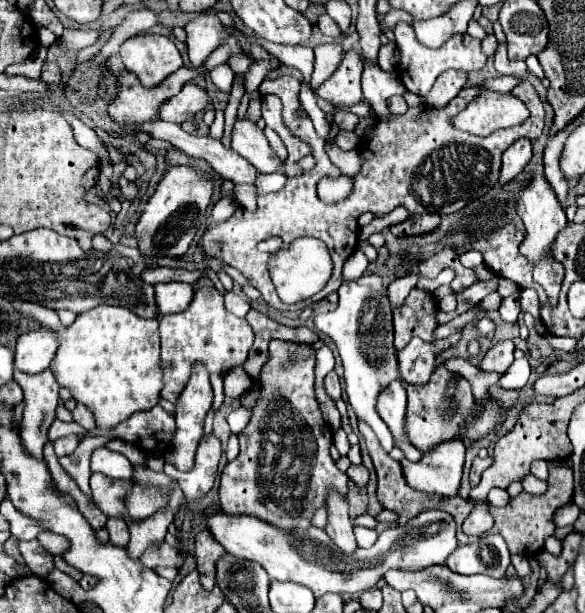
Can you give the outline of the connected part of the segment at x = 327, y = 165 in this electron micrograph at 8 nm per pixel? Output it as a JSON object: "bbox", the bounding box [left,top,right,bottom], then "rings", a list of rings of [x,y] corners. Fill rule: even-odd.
{"bbox":[203,76,545,310],"rings":[[[281,76],[281,78],[265,78],[263,84],[259,86],[259,92],[279,92],[279,98],[283,100],[283,116],[287,120],[287,126],[291,128],[291,132],[295,132],[295,136],[301,136],[301,140],[307,140],[307,144],[311,144],[313,148],[313,156],[317,158],[317,164],[313,170],[305,172],[299,180],[287,180],[285,188],[279,190],[279,192],[273,192],[273,194],[265,194],[265,196],[257,196],[257,212],[251,214],[247,212],[245,208],[239,208],[229,220],[225,220],[223,224],[215,226],[213,230],[207,230],[203,234],[203,246],[207,250],[209,256],[221,256],[229,266],[241,270],[249,280],[251,280],[251,286],[255,286],[261,294],[263,294],[263,300],[277,308],[277,310],[303,310],[305,306],[311,306],[313,302],[319,302],[323,300],[329,292],[337,290],[341,286],[341,268],[345,264],[345,260],[353,254],[356,246],[358,245],[358,232],[359,224],[357,224],[357,218],[365,212],[375,212],[375,214],[389,214],[393,208],[397,206],[405,206],[411,214],[423,214],[423,212],[435,212],[435,214],[451,214],[451,212],[457,212],[461,210],[465,204],[469,204],[471,200],[483,196],[487,190],[493,188],[493,184],[497,182],[499,178],[499,168],[501,168],[501,154],[517,140],[521,138],[527,138],[527,140],[537,140],[541,134],[543,134],[543,126],[545,126],[545,108],[543,108],[543,102],[541,98],[537,96],[535,88],[521,88],[525,86],[527,82],[519,84],[513,88],[513,96],[521,98],[523,102],[527,102],[527,108],[531,112],[531,116],[527,118],[527,122],[519,124],[519,126],[511,126],[511,128],[495,130],[491,136],[483,138],[483,136],[475,136],[471,132],[463,132],[463,130],[457,130],[453,126],[453,116],[459,114],[459,110],[463,110],[469,100],[475,100],[479,96],[479,90],[477,88],[463,88],[459,92],[459,96],[455,100],[451,100],[451,104],[443,106],[443,108],[409,108],[407,114],[403,116],[391,116],[391,120],[379,120],[377,126],[375,126],[375,132],[371,136],[371,140],[363,140],[361,142],[361,156],[363,156],[363,168],[361,172],[355,176],[355,186],[353,186],[353,192],[349,194],[347,200],[339,202],[339,204],[333,204],[333,206],[327,206],[323,204],[319,198],[317,198],[317,182],[319,178],[323,176],[339,176],[341,170],[331,164],[331,160],[327,158],[325,154],[325,140],[315,132],[313,128],[313,122],[309,116],[301,114],[301,102],[299,102],[299,86],[301,82],[297,78],[291,76],[291,80],[287,80],[287,76]],[[271,236],[281,236],[283,238],[283,246],[287,248],[293,240],[297,238],[303,238],[303,236],[309,236],[309,238],[317,238],[317,240],[323,240],[327,244],[327,250],[331,254],[331,260],[333,260],[333,274],[329,278],[329,282],[325,284],[325,288],[321,292],[317,292],[315,296],[311,296],[307,302],[297,302],[295,306],[289,306],[289,304],[283,304],[275,292],[275,286],[271,280],[269,274],[269,260],[271,256],[269,254],[263,254],[263,252],[257,252],[257,242],[261,240],[267,240]]]}

